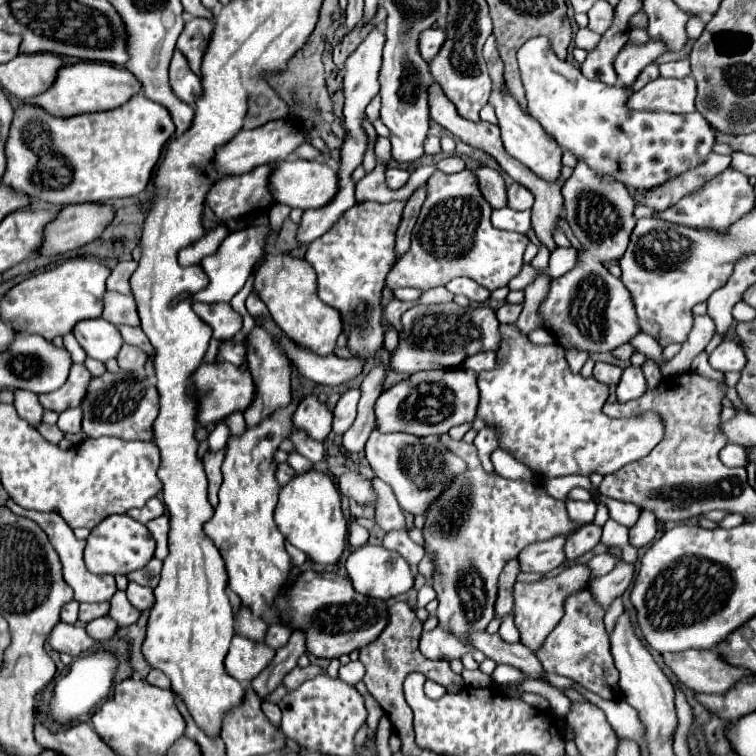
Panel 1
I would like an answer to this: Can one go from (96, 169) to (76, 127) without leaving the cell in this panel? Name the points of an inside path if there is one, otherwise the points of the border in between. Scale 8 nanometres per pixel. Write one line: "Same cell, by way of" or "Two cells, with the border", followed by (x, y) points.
Same cell, by way of (83, 165)

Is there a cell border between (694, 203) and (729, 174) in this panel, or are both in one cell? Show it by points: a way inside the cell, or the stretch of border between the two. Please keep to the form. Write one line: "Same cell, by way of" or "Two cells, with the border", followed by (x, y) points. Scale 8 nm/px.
Same cell, by way of (715, 192)

